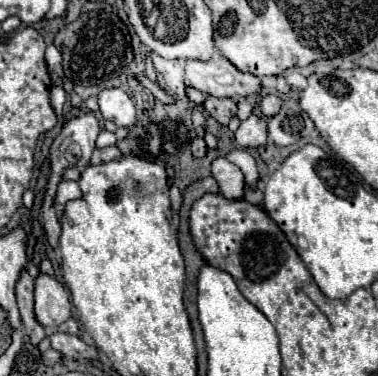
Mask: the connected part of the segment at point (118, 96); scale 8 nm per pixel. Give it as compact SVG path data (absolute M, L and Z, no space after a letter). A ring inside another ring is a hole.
M122 88L102 90L98 96L100 112L106 120L112 120L116 126L130 128L136 122L136 108L130 96Z

